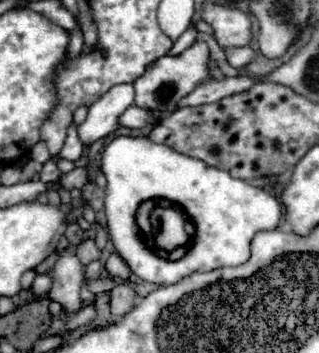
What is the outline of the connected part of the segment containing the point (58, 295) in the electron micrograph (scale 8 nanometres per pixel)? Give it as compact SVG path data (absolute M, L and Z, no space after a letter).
M62 253L62 257L54 265L54 285L48 293L52 301L58 301L64 311L76 313L82 309L80 301L80 287L84 279L84 265L78 261L76 255Z

